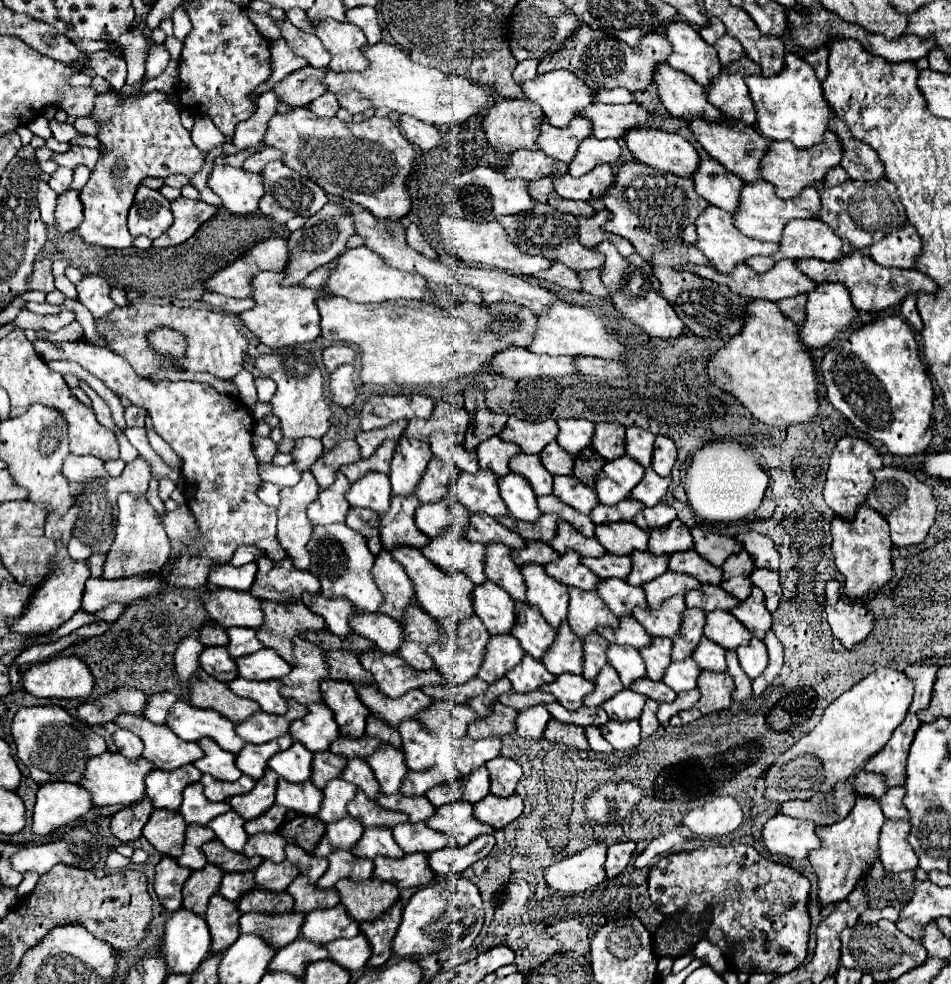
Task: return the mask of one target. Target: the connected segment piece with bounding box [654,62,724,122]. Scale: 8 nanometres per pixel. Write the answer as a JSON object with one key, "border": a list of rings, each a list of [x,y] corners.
{"border":[[[666,62],[654,68],[654,84],[658,86],[660,102],[676,118],[682,118],[686,122],[694,118],[704,120],[724,118],[722,112],[718,112],[718,108],[714,108],[706,100],[706,92],[696,80],[690,80],[690,76],[670,68],[670,64]]]}

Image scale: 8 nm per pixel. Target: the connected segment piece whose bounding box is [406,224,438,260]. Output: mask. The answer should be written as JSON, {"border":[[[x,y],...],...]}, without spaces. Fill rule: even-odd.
{"border":[[[410,224],[410,226],[406,228],[406,242],[408,242],[410,248],[414,248],[414,250],[418,250],[418,252],[424,252],[426,258],[430,258],[430,260],[436,260],[436,258],[438,258],[438,254],[434,252],[434,248],[422,238],[422,234],[418,232],[418,228],[416,228],[414,224]]]}

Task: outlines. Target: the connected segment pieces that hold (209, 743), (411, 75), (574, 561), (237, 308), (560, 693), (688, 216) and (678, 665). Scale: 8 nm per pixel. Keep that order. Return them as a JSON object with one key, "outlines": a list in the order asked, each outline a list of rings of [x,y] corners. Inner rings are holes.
{"outlines":[[[[200,740],[198,744],[204,750],[204,758],[194,762],[194,766],[198,770],[202,770],[204,774],[212,774],[214,778],[226,780],[226,782],[236,782],[242,776],[242,772],[234,764],[236,754],[230,754],[230,752],[218,748],[218,744],[214,744],[214,740]]],[[[378,42],[374,46],[366,46],[364,52],[370,66],[362,72],[334,72],[326,68],[326,76],[322,84],[336,94],[338,104],[346,108],[350,114],[362,114],[364,110],[380,110],[380,112],[396,112],[408,114],[422,122],[446,126],[446,124],[462,124],[476,114],[478,110],[488,110],[494,104],[492,90],[480,84],[474,84],[466,78],[444,74],[438,68],[420,66],[410,60],[406,52],[398,46]]],[[[576,552],[560,554],[558,560],[554,564],[546,564],[544,570],[548,576],[566,586],[576,586],[580,590],[596,590],[598,576],[594,576],[594,572],[580,564],[580,556]]],[[[214,292],[204,294],[200,300],[206,302],[206,304],[212,304],[216,308],[220,308],[222,312],[230,312],[230,314],[240,314],[240,312],[244,312],[244,310],[248,310],[248,308],[254,306],[254,300],[252,298],[236,300],[236,298],[224,298],[224,296],[214,294]]],[[[562,674],[550,684],[542,684],[544,692],[556,696],[556,700],[568,710],[578,710],[582,706],[582,698],[594,690],[594,682],[576,674]]],[[[642,162],[620,164],[614,184],[604,192],[602,202],[606,210],[612,212],[612,220],[604,224],[604,230],[626,238],[646,262],[650,262],[654,246],[666,248],[672,244],[694,244],[694,222],[708,206],[708,202],[694,192],[694,184],[690,180],[650,168]]],[[[688,658],[682,662],[670,662],[670,668],[666,668],[666,676],[662,678],[662,682],[666,682],[674,692],[692,690],[696,688],[698,674],[700,674],[698,664],[692,658]]]]}

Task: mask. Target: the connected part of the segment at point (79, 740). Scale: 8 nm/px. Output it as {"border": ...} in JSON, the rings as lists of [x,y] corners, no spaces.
{"border":[[[32,706],[20,708],[12,720],[12,736],[16,742],[16,756],[26,764],[30,776],[38,784],[46,782],[78,782],[90,756],[106,752],[102,736],[92,732],[86,724],[76,722],[60,706]]]}

